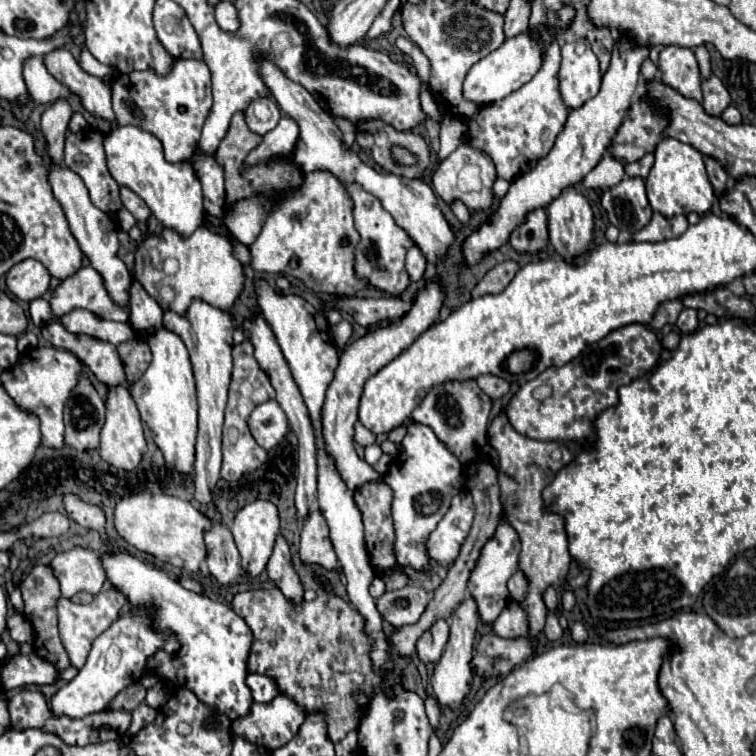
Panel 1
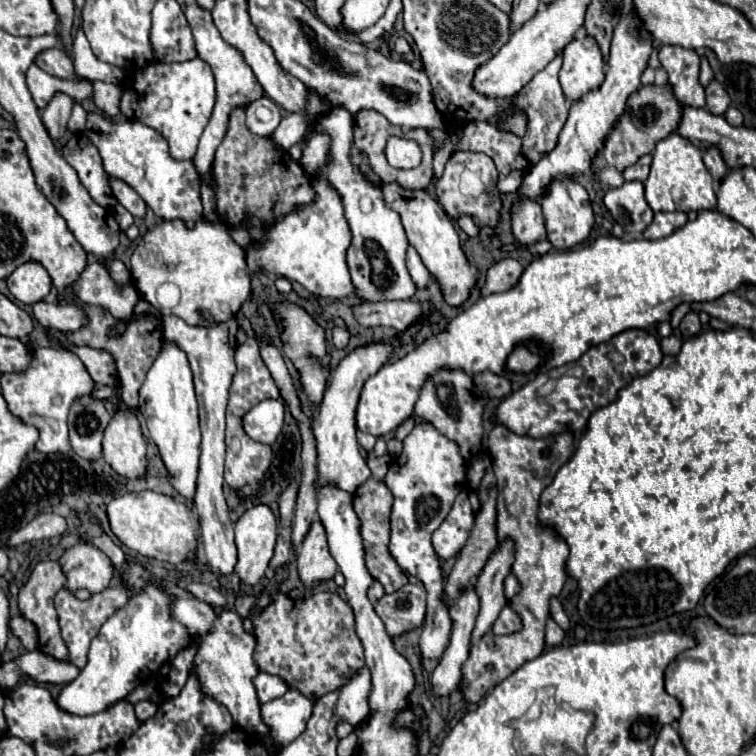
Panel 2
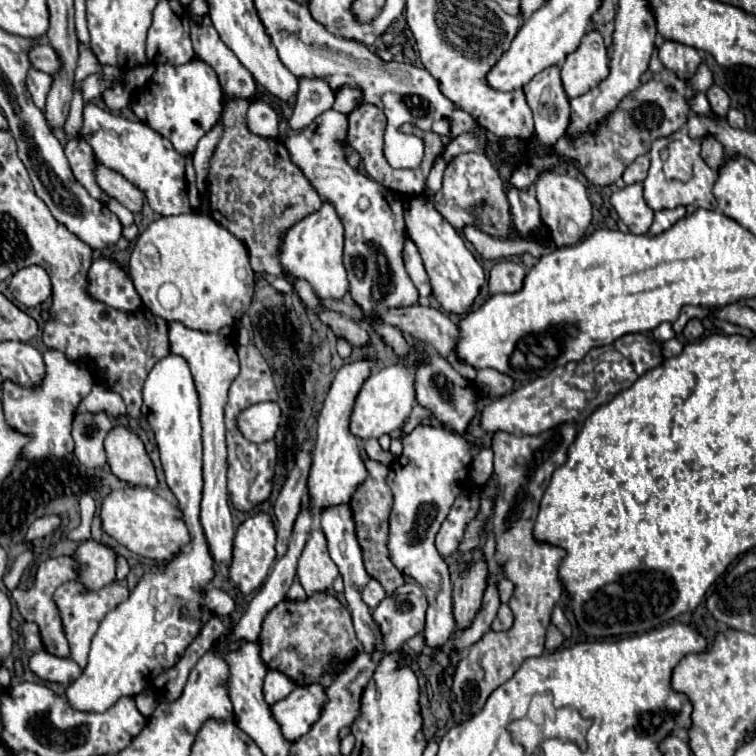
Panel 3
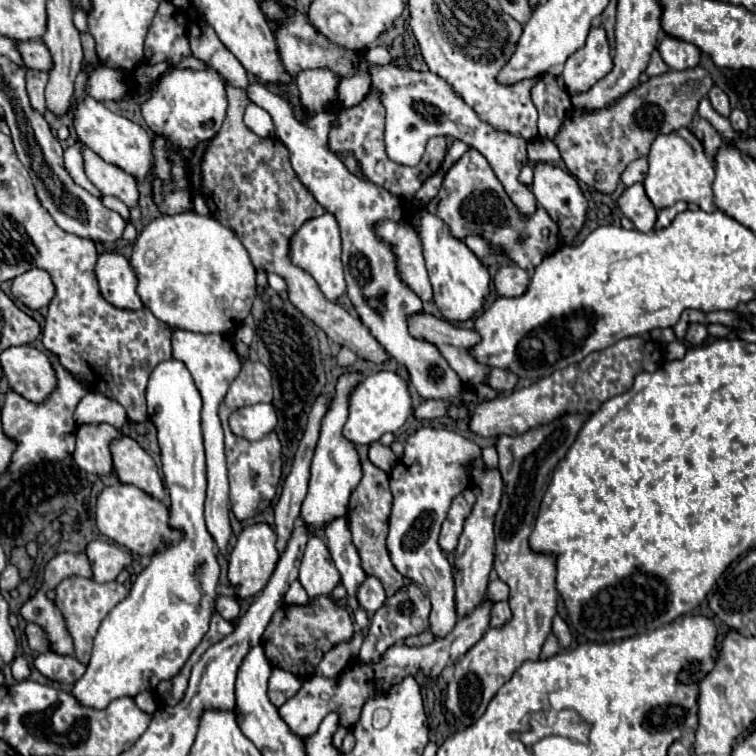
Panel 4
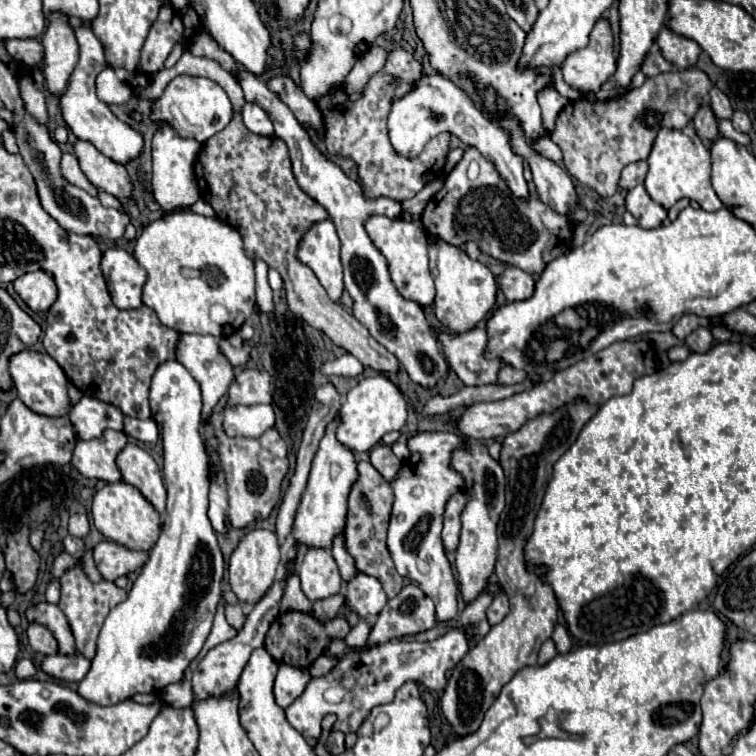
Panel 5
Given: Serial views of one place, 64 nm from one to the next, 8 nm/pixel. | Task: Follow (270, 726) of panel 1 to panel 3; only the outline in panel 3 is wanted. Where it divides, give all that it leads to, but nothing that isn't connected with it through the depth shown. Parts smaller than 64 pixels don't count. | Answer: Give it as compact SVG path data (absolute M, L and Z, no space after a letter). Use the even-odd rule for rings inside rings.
M314 682L308 686L298 686L288 698L272 704L270 708L284 736L294 742L308 734L308 730L318 722L326 702L326 688L320 682Z

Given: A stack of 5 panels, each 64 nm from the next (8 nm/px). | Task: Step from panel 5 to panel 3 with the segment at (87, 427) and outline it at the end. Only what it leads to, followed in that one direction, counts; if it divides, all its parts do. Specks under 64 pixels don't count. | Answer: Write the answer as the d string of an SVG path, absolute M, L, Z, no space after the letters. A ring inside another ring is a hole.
M96 384L92 392L78 406L78 414L84 414L84 412L88 414L104 412L108 418L120 418L126 414L126 408L120 396L116 396L116 392L108 392L108 388L104 388L102 384Z

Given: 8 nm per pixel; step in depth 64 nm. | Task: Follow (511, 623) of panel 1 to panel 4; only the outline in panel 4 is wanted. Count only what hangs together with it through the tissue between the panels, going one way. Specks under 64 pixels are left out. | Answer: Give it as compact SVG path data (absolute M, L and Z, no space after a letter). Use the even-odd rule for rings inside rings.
M496 602L492 604L492 610L490 610L490 626L496 628L496 626L502 626L510 620L510 606L508 602Z

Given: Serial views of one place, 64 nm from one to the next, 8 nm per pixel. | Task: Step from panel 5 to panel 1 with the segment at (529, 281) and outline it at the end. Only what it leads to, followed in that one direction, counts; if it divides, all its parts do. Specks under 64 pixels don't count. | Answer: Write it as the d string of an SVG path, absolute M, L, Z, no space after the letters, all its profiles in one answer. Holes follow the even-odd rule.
M504 260L502 264L496 264L492 270L488 270L484 280L476 284L476 288L472 292L474 298L484 296L484 294L498 294L498 292L502 292L512 282L512 278L516 276L518 270L520 270L520 266L514 260Z

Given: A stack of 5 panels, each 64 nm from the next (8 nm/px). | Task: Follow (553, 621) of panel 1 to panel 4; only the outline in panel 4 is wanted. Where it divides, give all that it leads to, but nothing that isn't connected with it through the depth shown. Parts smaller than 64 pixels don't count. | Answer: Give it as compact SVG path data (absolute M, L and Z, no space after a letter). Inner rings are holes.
M550 634L550 636L548 636L548 640L546 640L546 642L544 642L544 646L542 646L540 660L546 660L546 658L554 656L558 650L560 650L560 646L558 646L558 640L556 640L556 636L554 636L554 634Z

